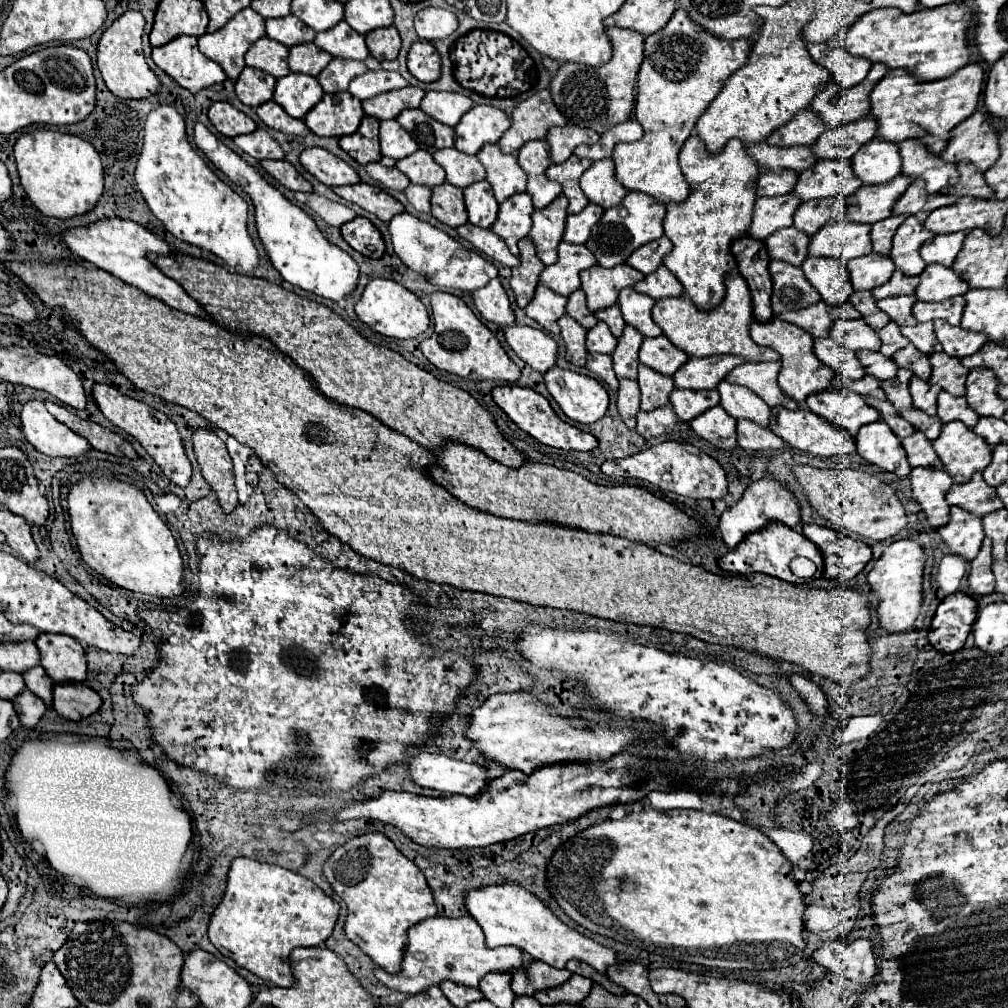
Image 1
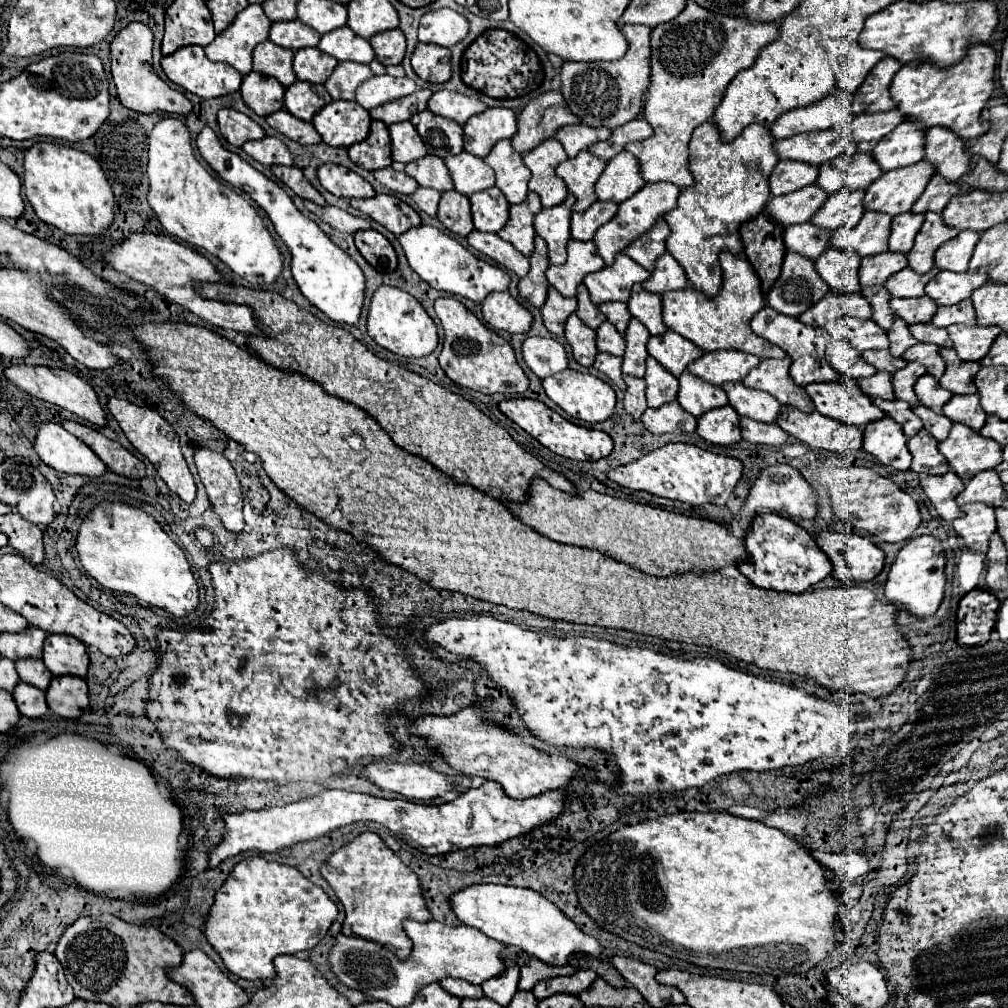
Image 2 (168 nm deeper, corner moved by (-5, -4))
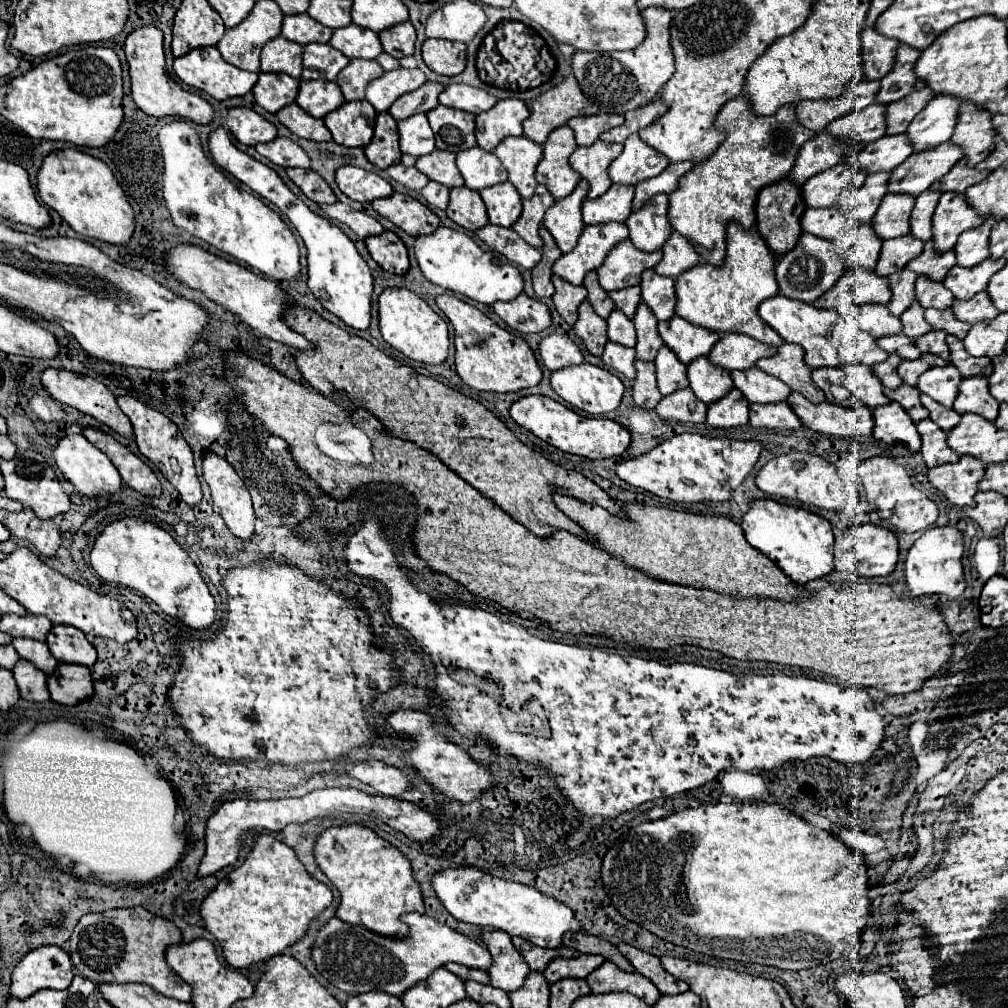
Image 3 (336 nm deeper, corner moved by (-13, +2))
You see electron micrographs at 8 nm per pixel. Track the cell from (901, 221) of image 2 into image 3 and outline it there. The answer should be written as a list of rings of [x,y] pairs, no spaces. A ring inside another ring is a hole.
[[[923,191],[915,199],[915,207],[911,213],[911,235],[929,241],[931,239],[931,213],[939,201],[941,193],[939,191]]]

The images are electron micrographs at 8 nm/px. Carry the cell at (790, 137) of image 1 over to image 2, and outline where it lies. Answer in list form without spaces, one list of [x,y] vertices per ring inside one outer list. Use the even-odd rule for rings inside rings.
[[[835,91],[819,103],[787,111],[769,129],[775,135],[775,139],[785,139],[799,133],[841,127],[845,123],[851,123],[853,119],[855,115],[851,111],[851,101],[845,99],[841,91]]]

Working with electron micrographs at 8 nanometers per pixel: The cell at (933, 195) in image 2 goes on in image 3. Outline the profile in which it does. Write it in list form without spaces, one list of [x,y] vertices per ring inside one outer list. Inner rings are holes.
[[[959,159],[959,161],[953,165],[953,169],[951,169],[943,179],[939,179],[939,181],[933,185],[933,189],[935,189],[935,191],[941,191],[941,193],[945,193],[945,191],[963,193],[967,187],[975,185],[977,181],[983,181],[987,175],[989,175],[987,169],[985,169],[985,171],[971,169],[971,167],[967,167],[965,159]]]

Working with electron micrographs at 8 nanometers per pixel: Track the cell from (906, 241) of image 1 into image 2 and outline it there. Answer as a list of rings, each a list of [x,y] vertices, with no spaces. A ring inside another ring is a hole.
[[[925,213],[925,223],[915,237],[915,247],[907,253],[909,267],[919,273],[931,271],[935,267],[935,251],[955,235],[959,235],[959,231],[949,227],[939,213]]]

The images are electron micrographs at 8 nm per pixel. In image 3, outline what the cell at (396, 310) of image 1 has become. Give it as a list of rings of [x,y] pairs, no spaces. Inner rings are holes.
[[[385,289],[379,295],[379,329],[383,339],[401,351],[405,357],[421,363],[443,363],[447,359],[449,335],[447,323],[413,291],[409,289]]]

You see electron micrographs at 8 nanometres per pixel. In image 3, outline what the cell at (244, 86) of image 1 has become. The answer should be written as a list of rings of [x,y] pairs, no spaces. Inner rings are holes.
[[[259,73],[259,81],[253,87],[255,101],[269,113],[277,113],[285,105],[293,103],[299,91],[299,81],[285,73]]]

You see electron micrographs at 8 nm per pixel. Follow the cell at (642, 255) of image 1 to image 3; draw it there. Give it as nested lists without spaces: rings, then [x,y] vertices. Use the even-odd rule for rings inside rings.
[[[657,195],[647,201],[639,213],[631,213],[625,225],[629,227],[631,243],[647,253],[663,249],[663,243],[671,237],[671,225],[667,221],[667,195]]]

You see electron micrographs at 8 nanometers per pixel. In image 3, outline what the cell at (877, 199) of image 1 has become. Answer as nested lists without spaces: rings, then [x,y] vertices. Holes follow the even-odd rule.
[[[951,141],[927,149],[923,153],[911,153],[897,169],[891,171],[887,183],[889,193],[907,193],[917,197],[927,191],[931,183],[939,181],[949,169],[963,157],[963,151]]]

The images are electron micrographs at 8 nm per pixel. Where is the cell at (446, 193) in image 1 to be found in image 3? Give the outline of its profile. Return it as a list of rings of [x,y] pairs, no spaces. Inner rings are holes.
[[[469,187],[451,189],[447,217],[469,231],[477,231],[489,223],[481,195]]]

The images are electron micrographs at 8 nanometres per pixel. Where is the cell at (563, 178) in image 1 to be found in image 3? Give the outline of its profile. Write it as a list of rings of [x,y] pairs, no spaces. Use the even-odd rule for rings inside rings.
[[[597,139],[591,147],[577,147],[569,157],[569,165],[589,181],[587,199],[597,199],[611,187],[607,169],[615,157],[619,157],[623,145],[605,143]]]

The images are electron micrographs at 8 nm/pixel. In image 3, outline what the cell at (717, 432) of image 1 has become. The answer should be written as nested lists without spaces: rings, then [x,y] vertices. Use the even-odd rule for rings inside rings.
[[[731,389],[723,399],[715,401],[707,409],[707,423],[717,429],[741,427],[749,421],[749,401],[739,393],[739,389]]]

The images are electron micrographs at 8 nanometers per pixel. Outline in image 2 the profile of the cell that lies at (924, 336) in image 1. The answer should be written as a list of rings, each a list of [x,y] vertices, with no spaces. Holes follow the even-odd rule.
[[[915,323],[915,325],[909,325],[909,331],[921,343],[935,343],[939,347],[953,347],[953,343],[947,335],[947,329],[941,329],[941,327],[929,325],[929,323],[927,325],[925,323]]]

